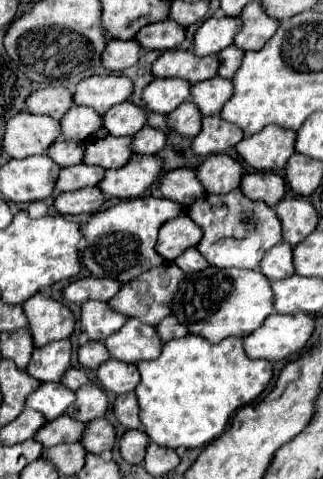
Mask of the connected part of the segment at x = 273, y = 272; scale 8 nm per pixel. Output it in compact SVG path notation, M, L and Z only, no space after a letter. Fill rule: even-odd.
M280 242L272 250L268 250L268 254L264 254L264 258L260 262L260 272L270 282L292 276L294 274L294 268L292 268L292 246Z

